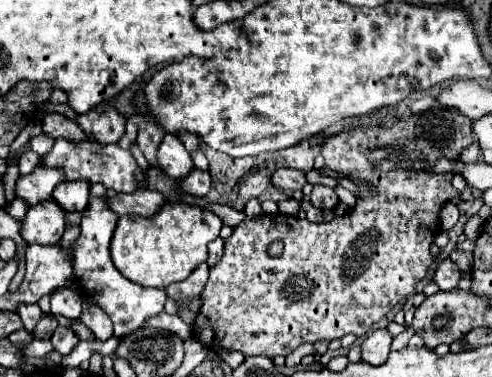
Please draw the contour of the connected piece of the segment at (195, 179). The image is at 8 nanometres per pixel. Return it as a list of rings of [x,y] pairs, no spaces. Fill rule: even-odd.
[[[193,168],[189,172],[189,176],[185,176],[181,182],[181,188],[187,192],[187,194],[193,194],[193,196],[205,196],[209,190],[211,190],[211,176],[199,168]]]

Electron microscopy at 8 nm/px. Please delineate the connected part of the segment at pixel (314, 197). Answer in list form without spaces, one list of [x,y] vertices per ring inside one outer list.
[[[315,184],[313,186],[313,192],[311,192],[309,200],[317,208],[333,208],[339,202],[335,190],[329,188],[329,186],[323,186],[323,184]]]

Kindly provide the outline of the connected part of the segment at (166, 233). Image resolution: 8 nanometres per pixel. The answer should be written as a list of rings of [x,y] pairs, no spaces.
[[[165,202],[159,208],[159,212],[149,218],[135,216],[135,214],[127,214],[119,218],[111,240],[111,258],[115,268],[131,282],[149,288],[167,288],[173,282],[185,280],[201,262],[207,260],[207,244],[219,236],[221,228],[223,228],[221,218],[211,210],[191,206],[185,202]]]

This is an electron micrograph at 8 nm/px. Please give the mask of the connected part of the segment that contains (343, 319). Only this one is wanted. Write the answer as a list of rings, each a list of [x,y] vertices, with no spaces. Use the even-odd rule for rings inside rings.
[[[445,108],[411,114],[409,118],[401,118],[391,128],[369,126],[327,136],[321,146],[325,166],[355,182],[359,190],[355,206],[349,208],[343,216],[321,224],[285,214],[245,218],[225,240],[223,258],[209,272],[209,280],[201,294],[201,310],[193,326],[195,336],[207,348],[239,350],[245,356],[267,358],[287,356],[305,342],[329,342],[333,338],[343,338],[349,332],[355,336],[365,336],[375,322],[379,322],[405,296],[411,296],[417,284],[427,278],[431,266],[437,260],[437,256],[431,254],[431,246],[439,230],[439,214],[449,200],[459,196],[459,190],[455,190],[451,184],[453,176],[449,174],[411,170],[395,164],[393,160],[371,164],[365,158],[365,150],[387,148],[411,156],[411,160],[423,156],[427,162],[435,162],[439,156],[459,158],[459,154],[471,144],[471,120]],[[275,240],[283,240],[285,248],[281,256],[271,258],[267,248]]]

